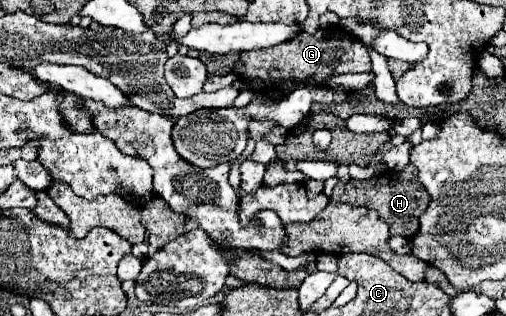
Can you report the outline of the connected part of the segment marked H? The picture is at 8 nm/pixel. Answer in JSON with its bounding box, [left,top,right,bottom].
[332,164,430,238]

